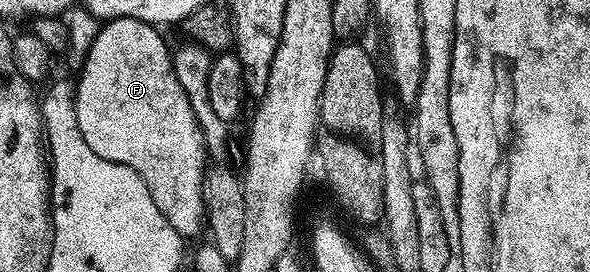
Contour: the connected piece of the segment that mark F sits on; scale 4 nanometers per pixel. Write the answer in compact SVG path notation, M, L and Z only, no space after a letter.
M111 18L102 25L101 31L95 36L95 44L91 44L88 54L85 55L81 66L81 79L75 82L75 97L77 99L77 119L79 120L79 132L83 132L83 140L87 140L91 152L99 152L103 160L111 160L119 164L127 164L147 184L147 192L151 192L151 200L159 212L163 212L165 219L179 232L182 238L192 240L197 233L202 233L203 223L206 221L205 201L203 200L203 184L207 173L205 162L207 163L207 151L201 126L197 122L195 112L191 108L191 100L187 100L187 92L183 92L183 84L175 80L175 68L173 67L173 56L171 46L165 43L165 38L160 34L158 27L152 22L145 22L142 18Z

